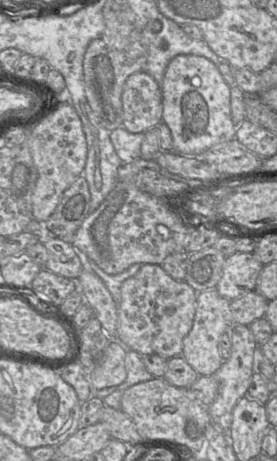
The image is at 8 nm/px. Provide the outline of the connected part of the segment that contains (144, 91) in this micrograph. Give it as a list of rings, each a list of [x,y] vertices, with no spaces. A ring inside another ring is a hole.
[[[147,72],[130,75],[123,88],[123,126],[131,133],[145,133],[162,122],[160,84]]]

